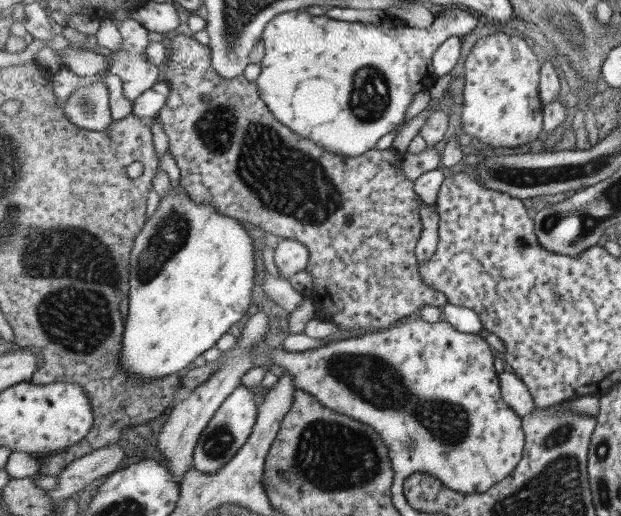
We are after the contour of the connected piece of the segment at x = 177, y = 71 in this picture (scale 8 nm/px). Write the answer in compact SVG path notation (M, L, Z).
M179 34L173 37L170 43L170 56L165 65L165 80L169 82L171 91L168 104L159 112L159 120L168 137L169 149L176 165L180 168L181 183L197 202L210 203L220 213L237 218L244 222L250 222L260 227L265 233L282 236L286 239L294 239L307 245L311 252L311 259L308 264L308 272L314 276L315 286L312 290L314 305L320 310L320 318L334 322L345 330L360 330L360 328L386 328L394 325L398 320L406 316L419 314L425 306L445 307L449 298L441 290L432 288L420 273L419 260L417 259L417 244L423 235L424 223L421 215L421 208L425 204L422 197L417 193L416 182L406 178L402 170L404 155L402 152L389 147L384 150L372 149L363 155L352 157L332 153L316 142L308 142L306 138L292 132L287 125L284 125L275 114L270 112L269 106L260 96L256 82L250 82L245 74L235 79L225 79L211 66L211 49L208 45L202 44L193 36Z

